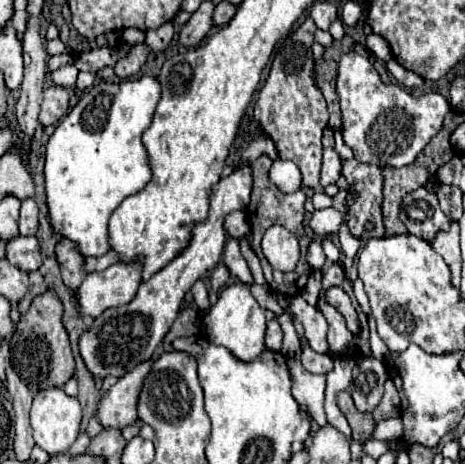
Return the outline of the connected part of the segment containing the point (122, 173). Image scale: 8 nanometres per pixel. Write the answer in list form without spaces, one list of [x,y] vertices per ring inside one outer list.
[[[154,77],[120,83],[100,81],[80,97],[48,139],[44,189],[50,227],[56,235],[76,243],[84,257],[102,257],[110,251],[110,215],[152,177],[140,137],[152,123],[158,99],[160,83]]]

